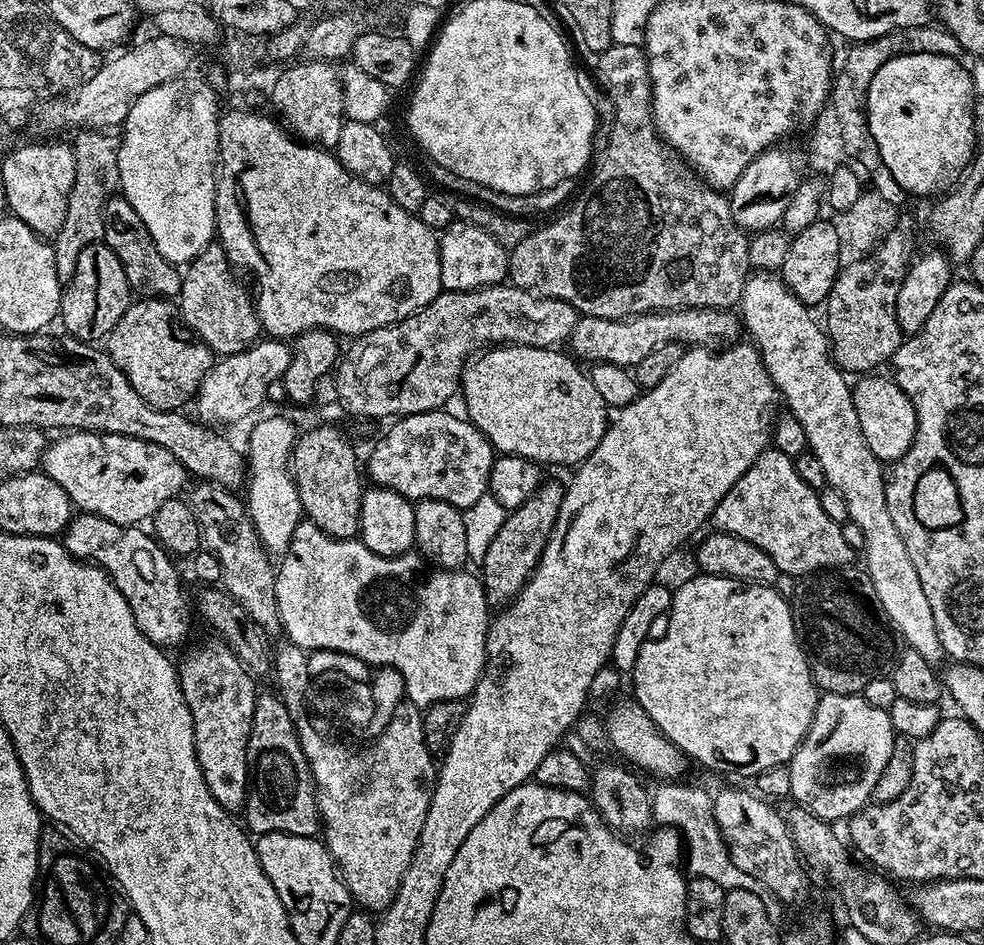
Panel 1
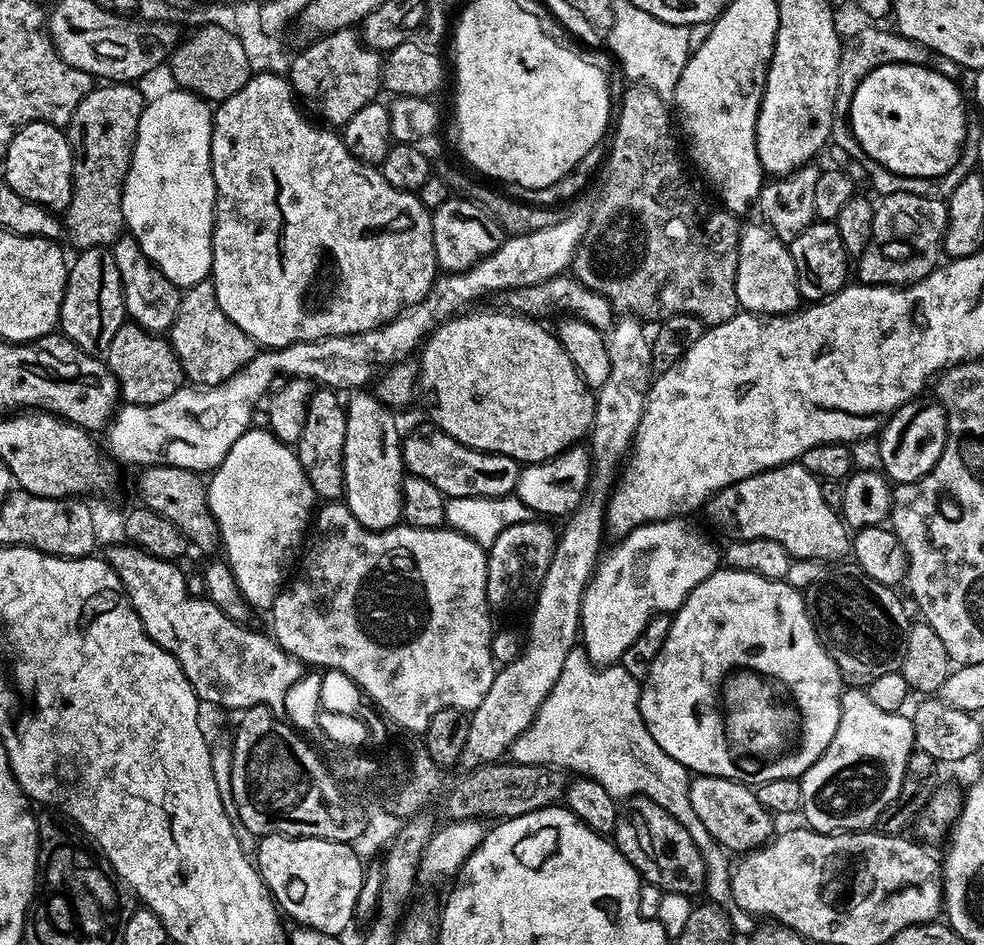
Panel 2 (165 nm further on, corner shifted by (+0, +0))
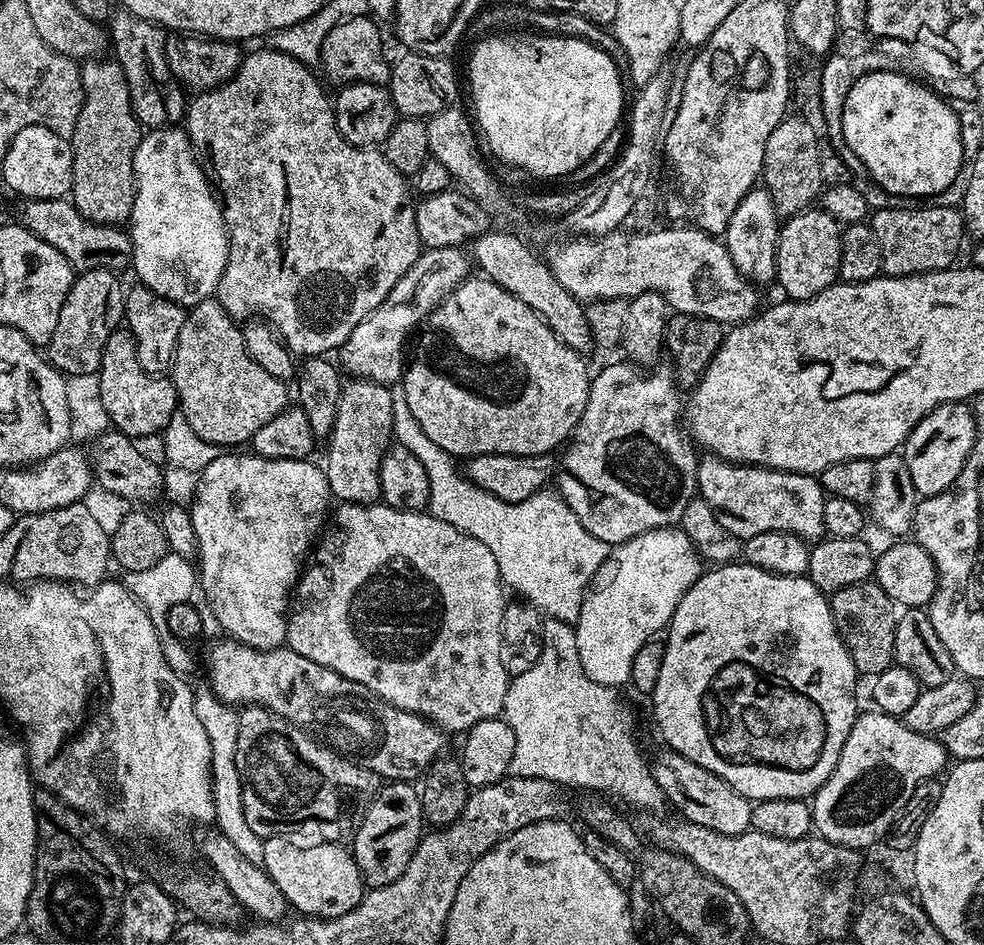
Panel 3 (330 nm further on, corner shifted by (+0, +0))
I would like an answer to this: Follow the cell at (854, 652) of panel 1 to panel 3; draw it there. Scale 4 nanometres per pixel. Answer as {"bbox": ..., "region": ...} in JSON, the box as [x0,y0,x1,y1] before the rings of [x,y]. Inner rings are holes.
{"bbox":[831,582,898,678],"region":[[[875,582],[846,586],[831,593],[832,617],[838,634],[861,677],[874,678],[894,664],[894,630],[898,608]]]}

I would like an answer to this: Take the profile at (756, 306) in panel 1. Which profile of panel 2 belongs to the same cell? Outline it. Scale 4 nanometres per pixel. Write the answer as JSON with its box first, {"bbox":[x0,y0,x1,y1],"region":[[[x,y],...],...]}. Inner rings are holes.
{"bbox":[736,222,802,316],"region":[[[763,222],[752,224],[749,228],[747,225],[741,231],[736,293],[741,309],[753,314],[783,316],[801,307],[802,297],[798,290],[798,274],[794,270],[792,249]]]}

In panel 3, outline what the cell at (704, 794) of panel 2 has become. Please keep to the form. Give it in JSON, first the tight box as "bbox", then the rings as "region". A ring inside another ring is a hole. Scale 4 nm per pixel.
{"bbox":[651,750,753,836],"region":[[[671,750],[663,751],[657,754],[656,761],[651,761],[652,777],[656,779],[662,790],[665,801],[669,805],[673,804],[680,811],[677,813],[683,819],[689,820],[692,824],[698,826],[706,826],[706,830],[714,830],[718,834],[730,834],[731,836],[737,836],[751,829],[753,801],[746,799],[742,794],[738,794],[738,790],[731,788],[722,778],[718,778],[710,770],[690,762],[682,754]]]}

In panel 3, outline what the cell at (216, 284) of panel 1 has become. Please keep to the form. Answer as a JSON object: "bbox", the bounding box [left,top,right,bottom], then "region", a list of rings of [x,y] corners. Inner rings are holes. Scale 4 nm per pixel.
{"bbox":[170,298,290,446],"region":[[[215,298],[203,300],[202,302],[191,305],[191,307],[187,309],[184,321],[182,322],[182,330],[178,333],[178,346],[172,359],[170,379],[172,385],[176,388],[179,415],[186,418],[190,430],[194,430],[194,434],[198,434],[198,438],[202,438],[211,444],[219,444],[221,446],[227,446],[227,444],[247,445],[249,441],[251,441],[252,436],[258,434],[258,430],[262,430],[262,426],[266,426],[266,422],[270,422],[270,418],[274,418],[274,414],[278,414],[282,409],[289,407],[290,404],[289,385],[283,380],[274,378],[268,371],[262,370],[262,366],[258,366],[258,362],[254,362],[254,358],[250,358],[250,354],[244,345],[244,334],[241,325],[232,319],[232,315],[224,309],[222,302]]]}

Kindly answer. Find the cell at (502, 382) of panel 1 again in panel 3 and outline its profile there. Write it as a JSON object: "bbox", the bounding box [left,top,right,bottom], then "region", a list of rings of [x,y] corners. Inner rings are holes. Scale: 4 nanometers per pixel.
{"bbox":[402,278,590,458],"region":[[[469,278],[459,284],[420,325],[416,353],[411,353],[402,377],[406,406],[422,426],[422,434],[453,458],[555,453],[555,448],[576,431],[582,410],[586,410],[590,371],[584,365],[585,357],[558,339],[526,302],[518,302],[514,294],[502,290],[493,280],[479,279]]]}

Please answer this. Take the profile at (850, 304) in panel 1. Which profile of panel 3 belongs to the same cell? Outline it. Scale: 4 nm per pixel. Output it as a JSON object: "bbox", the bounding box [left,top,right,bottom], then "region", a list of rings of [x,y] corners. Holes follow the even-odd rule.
{"bbox":[870,204,966,276],"region":[[[935,204],[920,209],[896,209],[893,206],[877,208],[871,213],[870,223],[874,234],[880,240],[885,276],[919,276],[922,272],[940,272],[951,267],[957,261],[956,254],[966,234],[963,213],[957,207],[938,207]]]}

